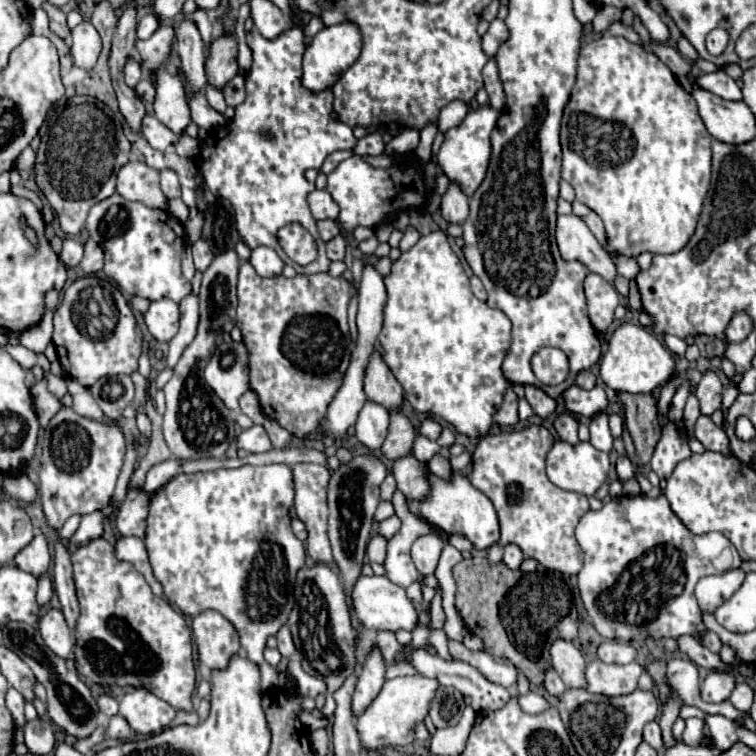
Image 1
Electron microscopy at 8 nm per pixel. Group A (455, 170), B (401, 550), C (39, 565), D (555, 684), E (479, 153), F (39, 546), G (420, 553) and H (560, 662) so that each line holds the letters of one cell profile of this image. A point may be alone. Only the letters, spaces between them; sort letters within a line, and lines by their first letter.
A E
B
C F
D
G
H

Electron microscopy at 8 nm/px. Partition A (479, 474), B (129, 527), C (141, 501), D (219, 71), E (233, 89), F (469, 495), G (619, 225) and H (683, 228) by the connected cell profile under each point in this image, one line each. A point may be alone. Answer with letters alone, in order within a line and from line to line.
A
B C
D
E
F
G H

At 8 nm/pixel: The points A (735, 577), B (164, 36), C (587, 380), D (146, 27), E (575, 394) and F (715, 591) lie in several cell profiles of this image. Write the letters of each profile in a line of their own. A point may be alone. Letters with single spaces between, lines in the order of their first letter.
A F
B
C
D
E

